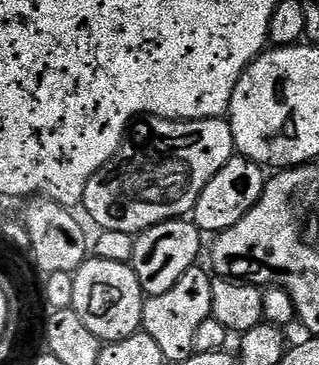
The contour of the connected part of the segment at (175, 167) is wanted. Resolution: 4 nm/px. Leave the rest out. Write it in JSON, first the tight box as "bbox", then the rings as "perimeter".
{"bbox":[81,116,235,236],"perimeter":[[[142,116],[130,123],[112,160],[90,177],[81,205],[100,229],[137,236],[161,222],[186,218],[208,180],[235,154],[232,128],[225,117],[177,122]]]}

